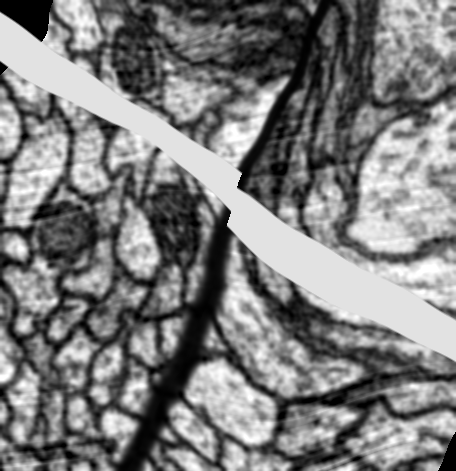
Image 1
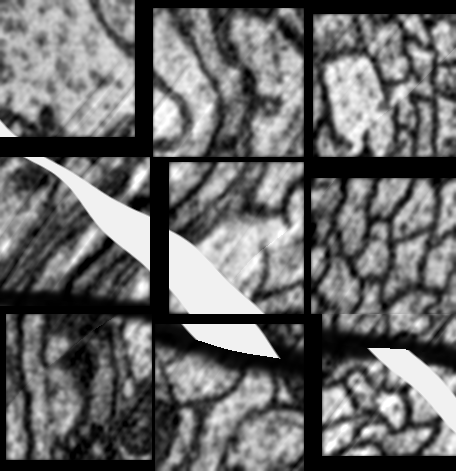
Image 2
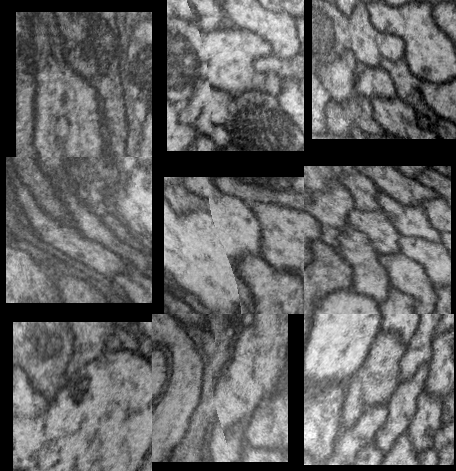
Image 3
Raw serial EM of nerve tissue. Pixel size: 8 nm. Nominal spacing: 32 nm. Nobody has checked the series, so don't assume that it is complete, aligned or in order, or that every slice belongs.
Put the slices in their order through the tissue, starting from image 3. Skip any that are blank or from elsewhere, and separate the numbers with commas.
3, 2, 1

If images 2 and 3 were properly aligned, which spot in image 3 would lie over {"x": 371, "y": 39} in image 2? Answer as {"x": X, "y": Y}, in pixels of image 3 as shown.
{"x": 360, "y": 383}

